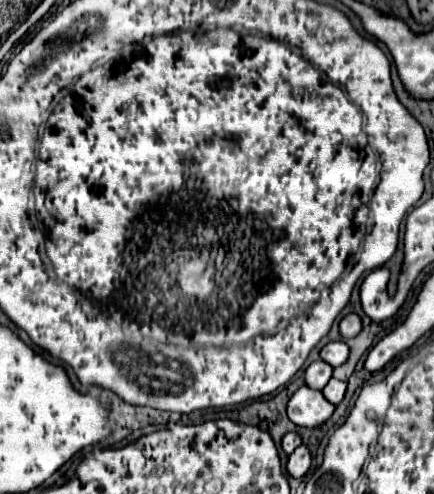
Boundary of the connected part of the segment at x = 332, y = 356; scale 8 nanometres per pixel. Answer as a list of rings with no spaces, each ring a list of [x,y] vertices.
[[[338,340],[338,342],[328,342],[328,344],[322,348],[320,358],[326,360],[328,364],[332,364],[332,366],[336,368],[336,366],[342,366],[342,364],[346,362],[348,352],[350,352],[350,348],[346,346],[346,342],[342,342],[342,340]]]

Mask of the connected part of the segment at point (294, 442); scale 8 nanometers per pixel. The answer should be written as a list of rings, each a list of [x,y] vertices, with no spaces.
[[[288,432],[282,440],[282,448],[284,448],[286,454],[292,454],[294,448],[298,448],[300,444],[302,444],[302,436],[298,432]]]

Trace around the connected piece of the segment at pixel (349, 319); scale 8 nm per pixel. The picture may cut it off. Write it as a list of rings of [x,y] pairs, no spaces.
[[[350,312],[350,314],[346,314],[346,316],[340,320],[340,334],[342,334],[344,338],[356,336],[356,334],[360,334],[360,330],[362,330],[362,320],[360,320],[358,314]]]

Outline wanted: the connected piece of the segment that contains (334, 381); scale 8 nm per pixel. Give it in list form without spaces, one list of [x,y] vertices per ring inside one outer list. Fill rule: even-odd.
[[[330,378],[330,382],[324,386],[324,396],[328,398],[328,402],[332,404],[338,404],[342,398],[344,398],[344,392],[346,392],[346,382],[338,380],[338,378]]]

